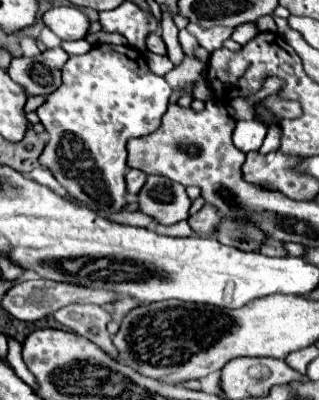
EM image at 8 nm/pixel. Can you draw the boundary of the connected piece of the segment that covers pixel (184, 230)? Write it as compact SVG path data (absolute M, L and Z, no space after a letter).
M178 222L176 226L158 226L156 224L156 232L166 234L166 236L192 236L188 222Z

